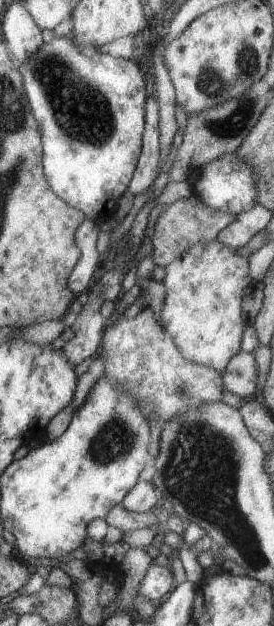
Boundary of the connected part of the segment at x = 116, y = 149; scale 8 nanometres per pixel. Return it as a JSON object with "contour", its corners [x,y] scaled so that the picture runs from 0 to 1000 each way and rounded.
{"contour":[[[255,58],[190,61],[186,67],[161,69],[135,81],[135,88],[62,105],[66,113],[80,121],[91,150],[99,152],[117,181],[142,200],[153,217],[153,235],[161,240],[153,246],[153,264],[179,297],[208,313],[223,315],[223,319],[234,319],[252,329],[303,339],[314,350],[325,350],[350,358],[391,353],[409,347],[409,339],[416,337],[427,319],[438,313],[449,313],[467,302],[518,241],[518,214],[529,195],[526,169],[540,149],[529,145],[529,128],[522,128],[522,121],[507,113],[511,105],[489,97],[445,94],[442,91],[420,93],[405,88],[343,80],[310,81],[292,73],[281,73],[281,70],[259,64]]]}

